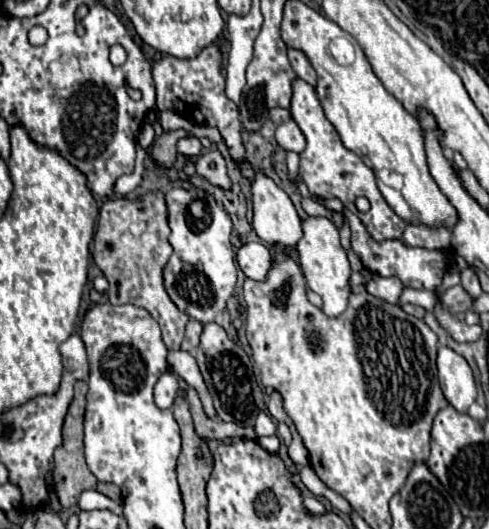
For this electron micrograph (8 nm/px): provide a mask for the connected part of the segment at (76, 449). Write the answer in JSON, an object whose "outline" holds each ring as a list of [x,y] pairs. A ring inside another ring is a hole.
{"outline":[[[76,381],[74,385],[74,399],[70,403],[70,409],[66,413],[66,421],[62,427],[62,445],[56,449],[54,459],[56,459],[56,471],[54,471],[54,479],[56,479],[56,491],[58,491],[58,501],[62,507],[74,507],[78,501],[78,495],[86,489],[98,489],[104,495],[108,495],[110,499],[120,501],[120,489],[116,485],[110,483],[100,483],[90,469],[86,467],[84,461],[84,453],[82,453],[82,421],[84,421],[84,407],[86,407],[86,391],[88,385],[84,381]]]}

